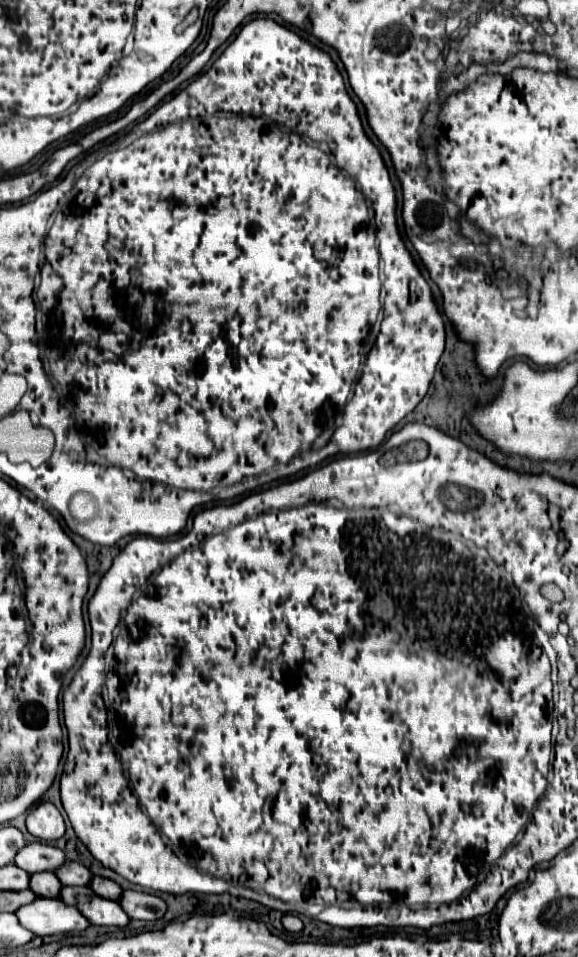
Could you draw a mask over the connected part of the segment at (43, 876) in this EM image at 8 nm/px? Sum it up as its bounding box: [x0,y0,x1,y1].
[30,873,60,897]

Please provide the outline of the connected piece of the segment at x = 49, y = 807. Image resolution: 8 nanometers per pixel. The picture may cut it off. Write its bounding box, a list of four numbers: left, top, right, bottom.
[26,801,66,841]

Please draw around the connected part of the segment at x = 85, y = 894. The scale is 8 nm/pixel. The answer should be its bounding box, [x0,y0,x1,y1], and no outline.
[60,887,130,927]

